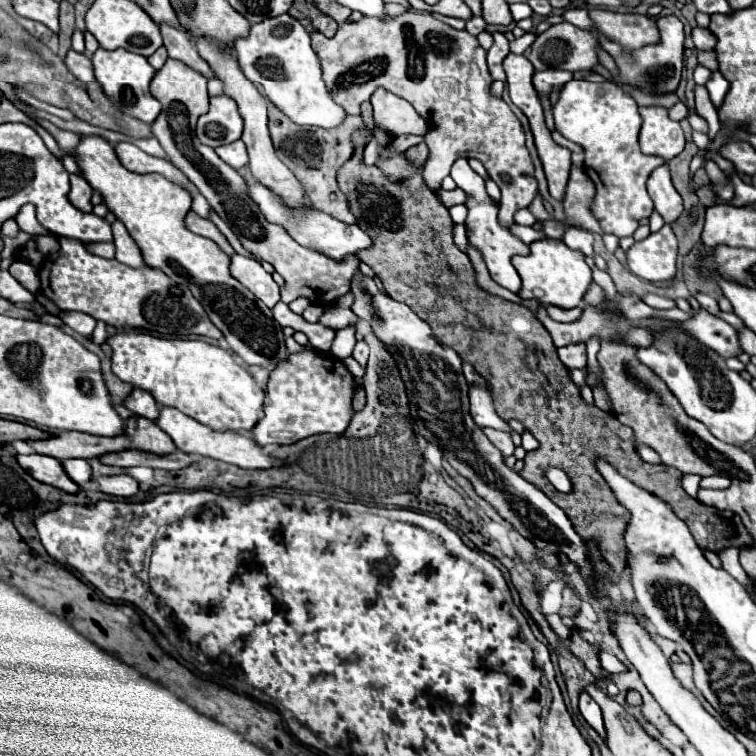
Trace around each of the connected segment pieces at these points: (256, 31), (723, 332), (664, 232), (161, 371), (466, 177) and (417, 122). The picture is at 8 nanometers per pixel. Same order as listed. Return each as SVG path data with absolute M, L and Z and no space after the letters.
M282 14L276 18L264 20L260 24L254 24L248 38L236 40L234 50L244 70L244 76L250 82L260 84L264 90L264 96L280 112L284 112L294 124L332 130L344 122L346 112L332 100L322 80L320 60L312 50L310 34L292 16Z
M700 310L700 314L692 320L680 322L680 326L694 336L698 342L708 346L710 350L718 352L722 358L730 358L742 352L736 336L736 328L726 324L724 320L708 314L706 310Z
M666 224L660 232L636 242L628 252L628 268L650 282L664 282L676 276L678 242L672 228Z
M132 330L110 336L108 344L114 350L114 374L122 382L150 392L160 406L176 408L218 432L248 432L264 414L264 390L220 346L202 340L162 340L150 334L134 334Z
M458 158L458 160L454 162L450 176L452 176L454 182L458 184L458 188L462 188L462 190L466 192L466 196L468 196L468 200L466 200L464 204L466 204L466 208L468 208L466 234L468 234L470 246L474 246L474 248L482 254L482 258L484 258L484 262L486 262L486 268L488 268L492 280L494 280L496 284L508 288L512 293L517 294L521 288L521 279L510 260L512 260L512 256L516 256L516 254L528 256L530 246L524 244L520 238L516 238L516 236L510 232L508 226L500 226L500 222L498 222L498 206L496 206L496 202L488 196L484 178L478 176L478 174L470 168L470 164L468 164L466 158Z
M376 90L370 98L374 106L374 122L380 124L380 128L400 134L420 134L424 136L428 132L428 124L422 122L422 116L416 114L412 104L408 104L404 98L398 98L386 90Z

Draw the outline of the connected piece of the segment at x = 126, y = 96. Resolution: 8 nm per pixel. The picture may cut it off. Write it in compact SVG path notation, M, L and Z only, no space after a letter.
M98 48L96 54L92 56L92 64L94 64L94 76L96 76L98 84L102 86L104 94L114 102L114 106L122 114L132 116L146 124L152 124L156 120L156 116L160 114L160 104L150 94L150 80L154 78L156 70L148 64L148 60L144 56L132 54L122 48L118 48L114 52L104 52L104 48Z

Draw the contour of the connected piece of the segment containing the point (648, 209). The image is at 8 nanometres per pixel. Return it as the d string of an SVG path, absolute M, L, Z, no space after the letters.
M570 80L554 104L556 130L566 134L568 140L584 148L584 168L596 184L596 196L590 204L592 214L606 234L618 238L632 236L640 220L650 218L654 212L652 198L646 192L646 180L654 168L664 164L664 158L646 156L638 146L638 132L642 118L636 100L614 82L586 82Z

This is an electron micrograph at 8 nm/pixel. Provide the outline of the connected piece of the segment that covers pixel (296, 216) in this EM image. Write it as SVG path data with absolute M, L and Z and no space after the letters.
M252 184L248 186L250 190L250 196L252 200L260 206L260 212L270 220L270 222L276 222L276 224L282 224L290 236L306 246L306 248L312 248L312 250L318 250L318 252L324 252L336 260L344 260L346 256L356 256L360 250L364 248L370 248L372 246L372 238L360 230L360 226L350 226L350 224L344 224L340 220L334 220L332 216L326 216L324 212L318 212L316 208L312 208L312 212L300 212L300 210L292 210L284 204L280 204L280 200L274 196L274 192L268 192L266 186L262 184Z

